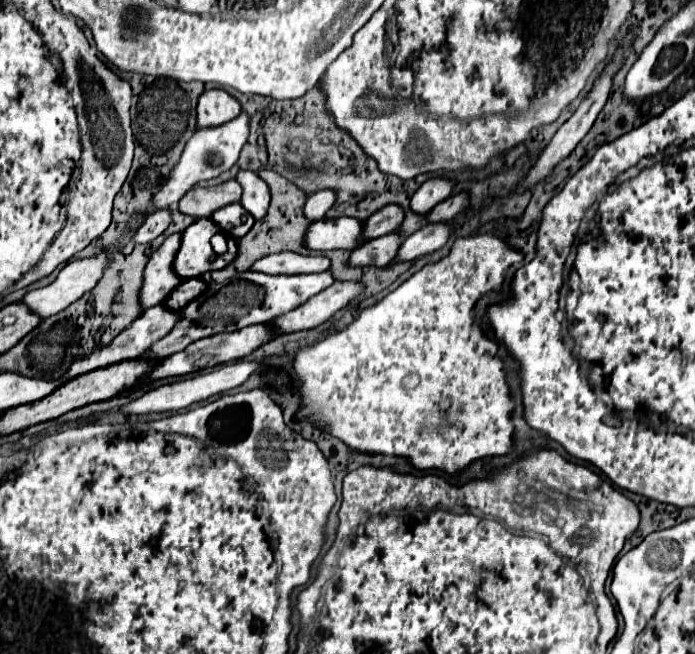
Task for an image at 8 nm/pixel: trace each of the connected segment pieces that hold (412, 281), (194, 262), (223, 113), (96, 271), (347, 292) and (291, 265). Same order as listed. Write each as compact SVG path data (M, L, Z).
M478 234L478 236L460 238L460 240L454 242L454 246L452 246L452 250L450 250L450 254L446 258L442 258L436 264L426 264L420 272L416 272L406 282L402 282L394 292L390 292L378 304L362 310L360 316L346 330L324 338L316 346L300 350L296 354L296 358L294 358L294 372L300 378L298 390L300 390L300 396L302 396L302 408L298 412L298 418L306 418L308 416L316 426L326 428L332 436L340 438L344 444L348 444L350 448L356 448L360 452L405 457L419 471L430 470L430 468L442 468L448 474L454 474L456 470L466 468L472 460L506 454L510 450L512 430L514 430L514 426L510 422L510 412L512 412L510 391L506 383L505 374L502 374L502 362L496 356L496 350L498 350L496 342L482 334L480 326L476 324L476 320L472 316L472 306L476 304L476 300L482 294L498 290L500 284L502 284L502 272L510 264L520 262L520 260L522 260L522 254L518 254L512 248L506 248L502 244L502 240L498 240L496 236Z
M198 218L192 226L188 226L182 234L182 244L174 260L174 270L180 278L198 278L204 272L226 268L238 254L238 240L226 236L228 252L216 254L210 246L210 238L220 232L220 226L210 218Z
M222 88L208 90L200 96L198 102L198 126L200 128L220 126L232 120L234 116L238 116L240 110L242 110L240 102L234 96L230 96L226 90Z
M110 252L102 256L68 262L52 284L26 292L20 302L26 304L38 318L40 316L48 318L52 314L58 314L66 306L76 302L84 292L96 286L96 282L102 278L108 260L110 260Z
M334 282L330 288L326 288L326 292L320 292L314 296L314 300L302 304L302 308L296 308L278 320L272 320L272 324L284 334L316 328L328 322L338 310L348 306L358 294L362 294L362 288L362 282Z
M282 252L274 256L266 256L254 264L252 270L270 272L270 274L310 274L324 272L330 268L330 258L326 256L302 256L296 252Z

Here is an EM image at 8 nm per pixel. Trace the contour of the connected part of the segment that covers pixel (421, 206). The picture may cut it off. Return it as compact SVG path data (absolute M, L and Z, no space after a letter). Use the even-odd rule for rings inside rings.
M438 176L438 178L430 178L426 180L418 192L412 196L412 202L410 202L410 208L418 214L424 214L424 212L430 212L436 204L440 204L442 200L446 200L450 194L452 194L452 186L454 182L446 176Z

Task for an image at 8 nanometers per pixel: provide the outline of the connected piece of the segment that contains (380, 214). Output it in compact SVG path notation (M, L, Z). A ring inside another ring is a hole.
M390 204L390 206L374 212L374 216L370 216L370 220L366 220L366 240L394 232L402 226L402 222L404 222L404 208L398 204Z

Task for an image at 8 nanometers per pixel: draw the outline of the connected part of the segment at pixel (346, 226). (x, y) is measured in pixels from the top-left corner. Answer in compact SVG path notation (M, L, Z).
M342 216L342 218L324 218L316 220L306 236L306 246L312 250L356 250L364 244L364 220Z

